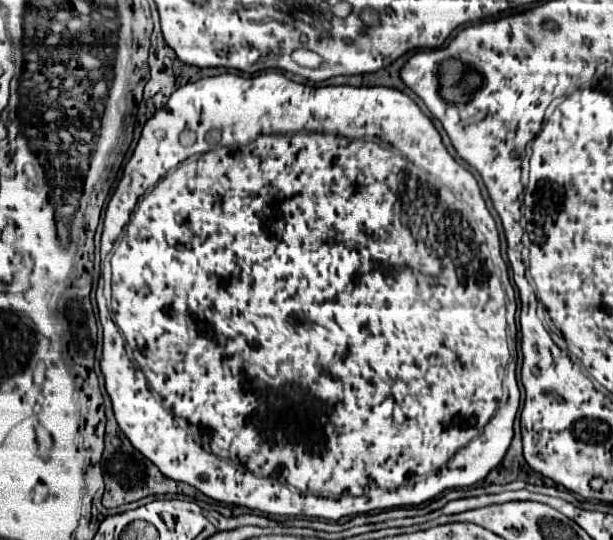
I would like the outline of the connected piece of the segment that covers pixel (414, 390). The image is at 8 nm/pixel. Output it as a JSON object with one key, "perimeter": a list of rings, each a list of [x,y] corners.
{"perimeter":[[[226,72],[226,74],[220,74],[220,76],[200,78],[200,80],[192,82],[192,84],[180,86],[168,98],[166,106],[160,112],[156,112],[144,124],[142,136],[140,136],[140,140],[138,140],[138,144],[134,148],[134,154],[124,166],[122,178],[120,178],[112,198],[108,202],[108,208],[106,208],[100,247],[102,259],[105,259],[110,253],[116,239],[121,240],[116,252],[112,254],[112,302],[110,302],[110,305],[103,296],[102,279],[99,280],[96,290],[99,319],[103,328],[100,368],[102,368],[102,374],[104,374],[104,380],[106,380],[106,392],[110,396],[110,400],[112,400],[114,416],[116,416],[116,422],[118,422],[120,430],[126,434],[126,438],[132,442],[132,446],[138,452],[142,452],[148,460],[152,460],[160,468],[160,472],[164,476],[168,476],[172,480],[178,480],[178,482],[186,482],[186,484],[198,488],[208,498],[214,498],[218,502],[246,506],[246,508],[258,510],[262,514],[304,516],[304,518],[338,522],[344,516],[366,514],[366,512],[372,512],[372,510],[418,506],[418,504],[422,504],[426,500],[432,500],[434,496],[438,496],[446,488],[466,488],[466,486],[476,484],[478,480],[486,478],[486,474],[502,462],[502,458],[504,458],[504,454],[506,454],[506,450],[508,450],[508,446],[512,442],[512,436],[514,436],[512,426],[514,426],[514,418],[516,418],[520,406],[520,390],[515,372],[517,365],[517,327],[515,323],[517,304],[515,291],[509,279],[508,266],[501,255],[499,232],[494,218],[490,216],[489,210],[486,210],[486,204],[484,204],[484,200],[480,196],[480,188],[478,188],[478,182],[474,180],[474,176],[466,168],[462,168],[446,152],[446,148],[442,144],[442,138],[440,138],[438,130],[434,128],[434,124],[430,122],[430,118],[416,106],[414,100],[410,100],[400,90],[382,88],[382,86],[374,86],[374,88],[308,86],[308,84],[292,82],[280,72],[268,72],[268,74],[260,74],[256,78],[254,76],[246,76],[244,78],[244,76],[236,76],[236,74],[228,74]]]}

